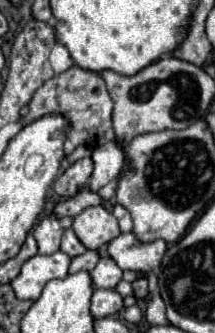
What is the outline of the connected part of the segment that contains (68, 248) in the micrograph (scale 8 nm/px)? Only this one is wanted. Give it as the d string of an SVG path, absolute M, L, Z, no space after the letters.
M65 229L65 235L63 235L63 241L61 241L61 251L67 253L69 257L77 257L81 253L87 251L87 247L77 239L75 231L73 229Z

